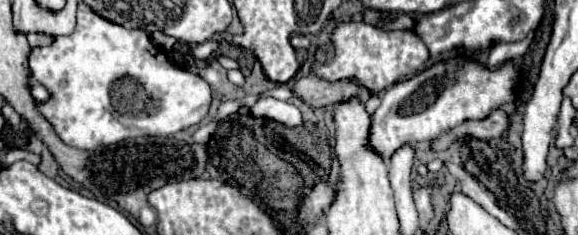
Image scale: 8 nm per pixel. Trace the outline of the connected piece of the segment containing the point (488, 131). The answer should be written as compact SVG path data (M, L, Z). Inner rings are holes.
M494 109L486 119L480 121L466 121L464 125L452 129L448 135L442 135L438 139L432 141L430 149L432 151L444 151L448 149L454 141L460 141L464 137L474 137L474 139L500 139L506 131L508 131L510 123L508 123L508 115L502 109Z

